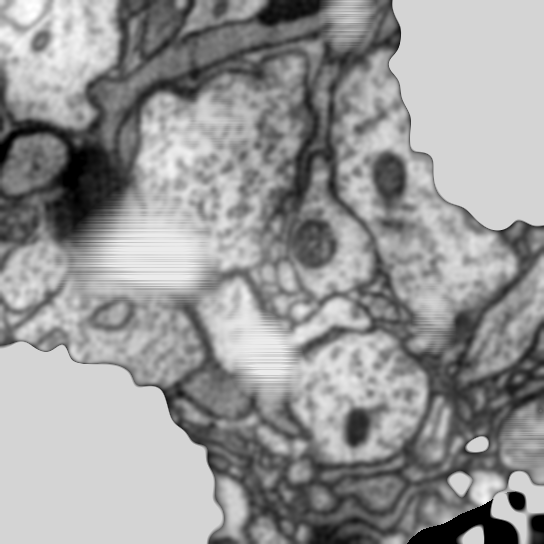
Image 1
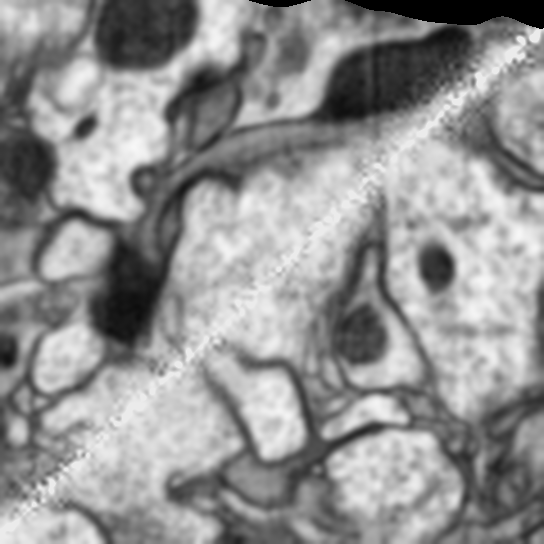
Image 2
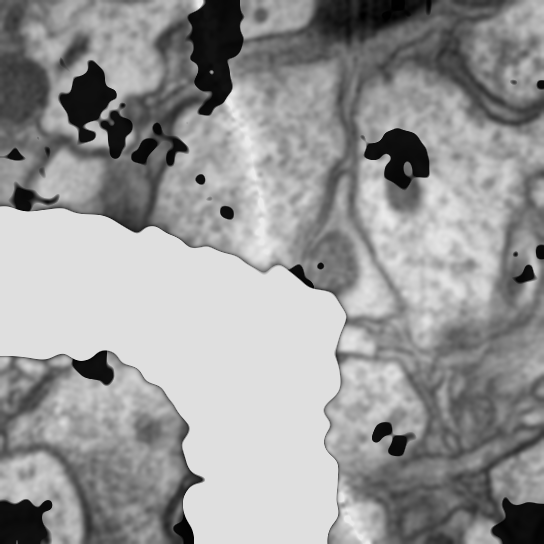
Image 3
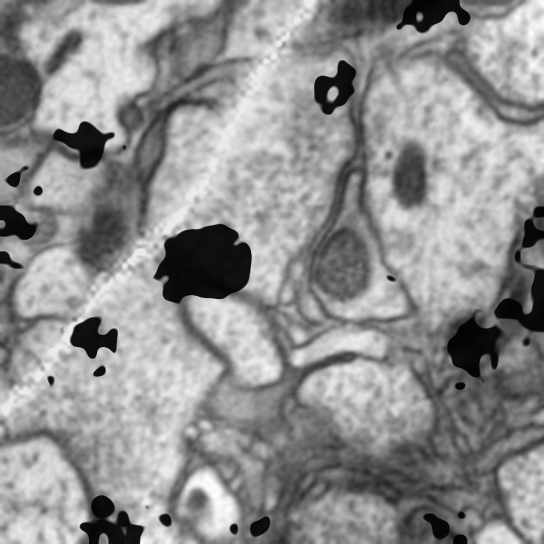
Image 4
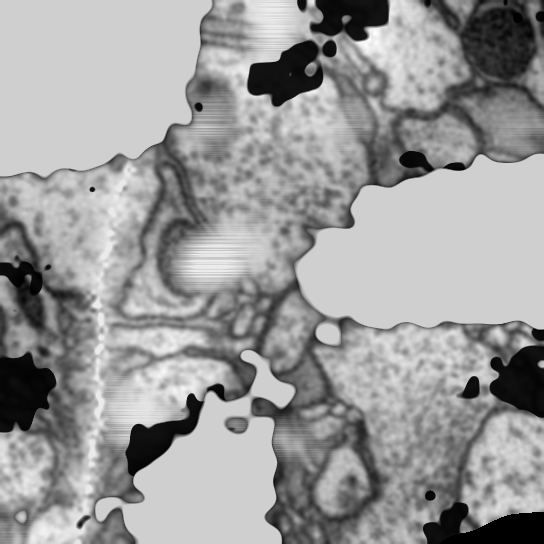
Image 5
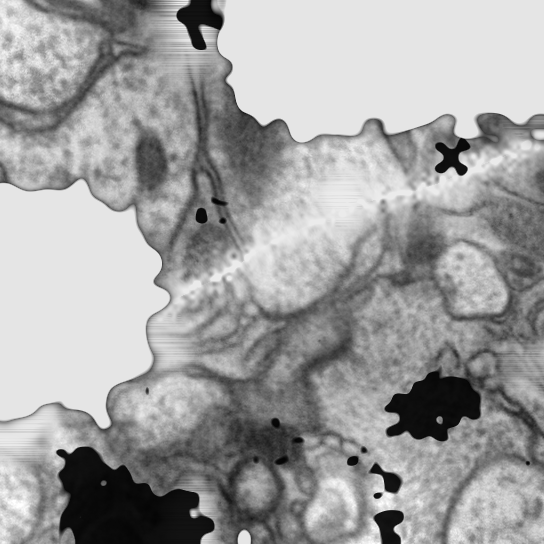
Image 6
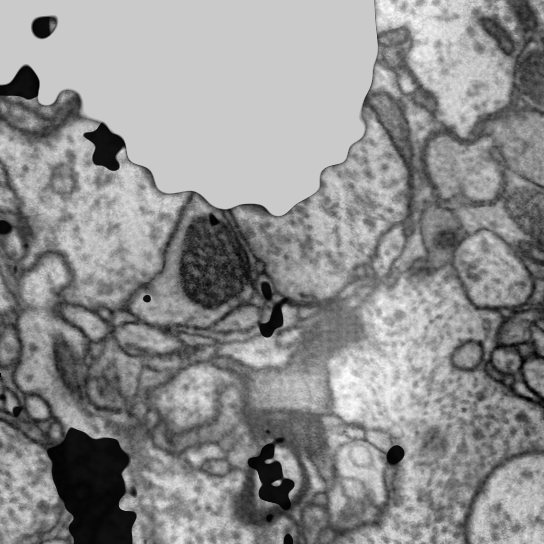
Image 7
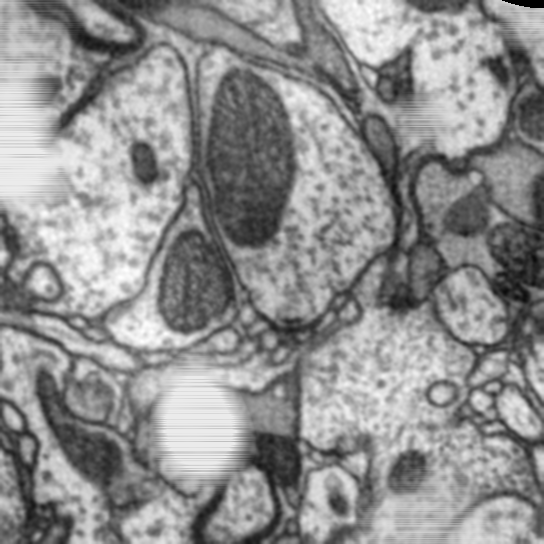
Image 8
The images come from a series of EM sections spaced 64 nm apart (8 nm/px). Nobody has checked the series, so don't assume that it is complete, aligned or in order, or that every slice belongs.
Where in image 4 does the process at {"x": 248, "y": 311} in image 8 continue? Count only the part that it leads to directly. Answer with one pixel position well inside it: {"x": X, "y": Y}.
{"x": 296, "y": 273}

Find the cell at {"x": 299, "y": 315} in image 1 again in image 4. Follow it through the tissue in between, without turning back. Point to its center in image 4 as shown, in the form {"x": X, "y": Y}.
{"x": 300, "y": 336}

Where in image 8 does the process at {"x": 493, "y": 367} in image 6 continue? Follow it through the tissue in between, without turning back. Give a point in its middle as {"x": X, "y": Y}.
{"x": 482, "y": 403}

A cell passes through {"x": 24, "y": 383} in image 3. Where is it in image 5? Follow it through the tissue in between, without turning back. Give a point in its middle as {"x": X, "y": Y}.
{"x": 496, "y": 337}

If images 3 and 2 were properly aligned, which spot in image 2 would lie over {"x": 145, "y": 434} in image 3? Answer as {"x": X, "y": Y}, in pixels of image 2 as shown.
{"x": 176, "y": 494}

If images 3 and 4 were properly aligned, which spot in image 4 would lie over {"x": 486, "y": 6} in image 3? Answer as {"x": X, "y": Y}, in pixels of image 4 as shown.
{"x": 495, "y": 6}

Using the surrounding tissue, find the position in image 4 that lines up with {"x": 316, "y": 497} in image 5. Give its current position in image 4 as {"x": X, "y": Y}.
{"x": 235, "y": 512}

